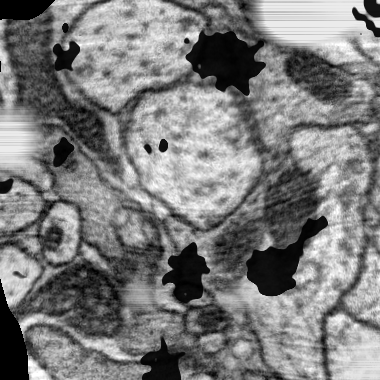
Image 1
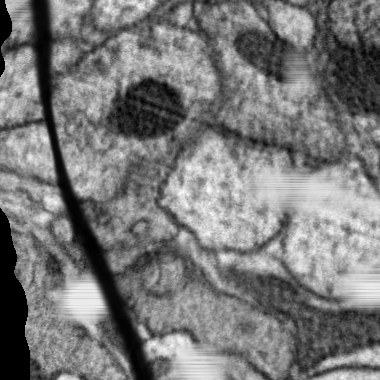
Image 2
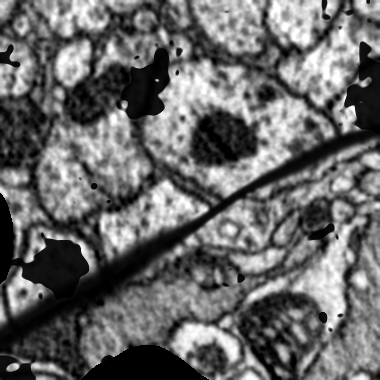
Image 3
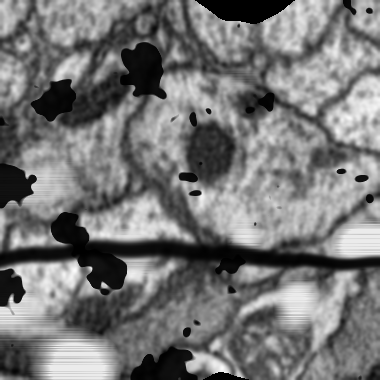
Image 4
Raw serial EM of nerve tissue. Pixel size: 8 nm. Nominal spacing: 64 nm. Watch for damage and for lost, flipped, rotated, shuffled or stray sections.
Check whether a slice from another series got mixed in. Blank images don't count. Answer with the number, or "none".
none

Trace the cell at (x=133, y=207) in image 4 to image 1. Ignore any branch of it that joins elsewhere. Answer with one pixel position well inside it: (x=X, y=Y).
(x=194, y=154)

